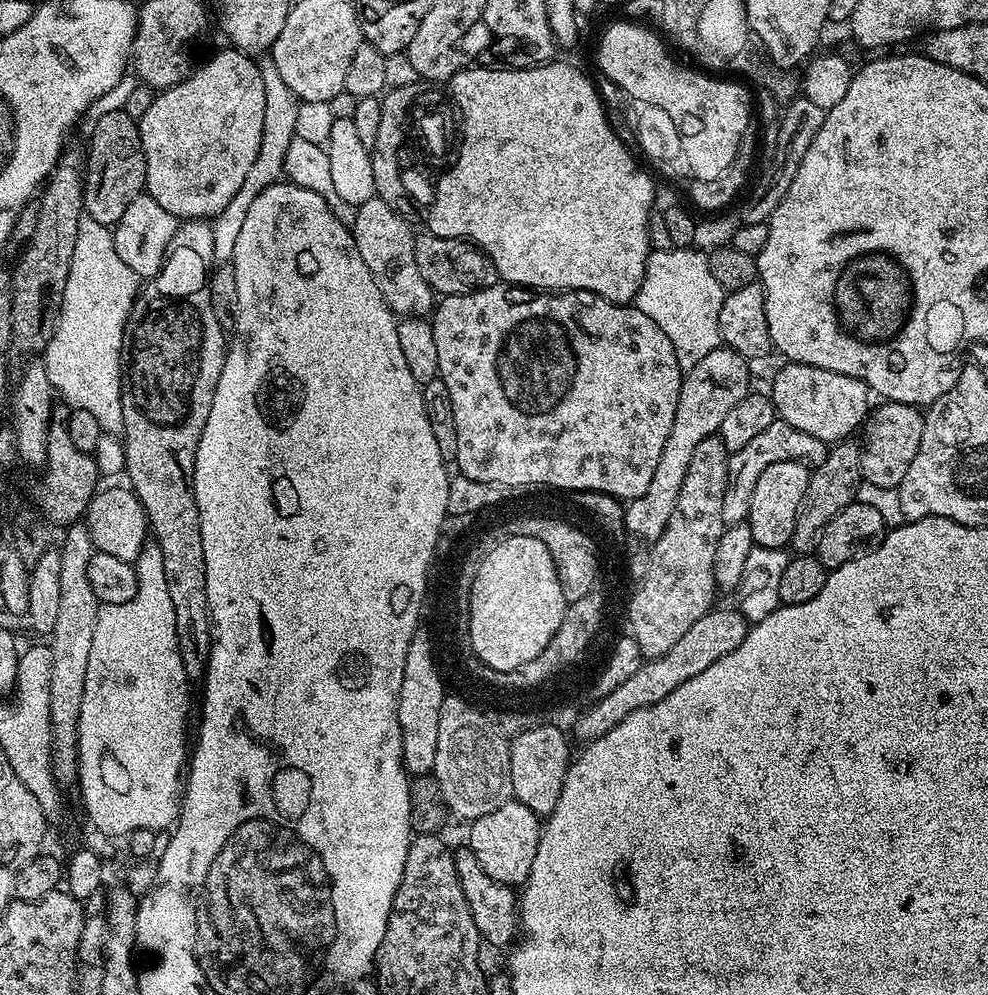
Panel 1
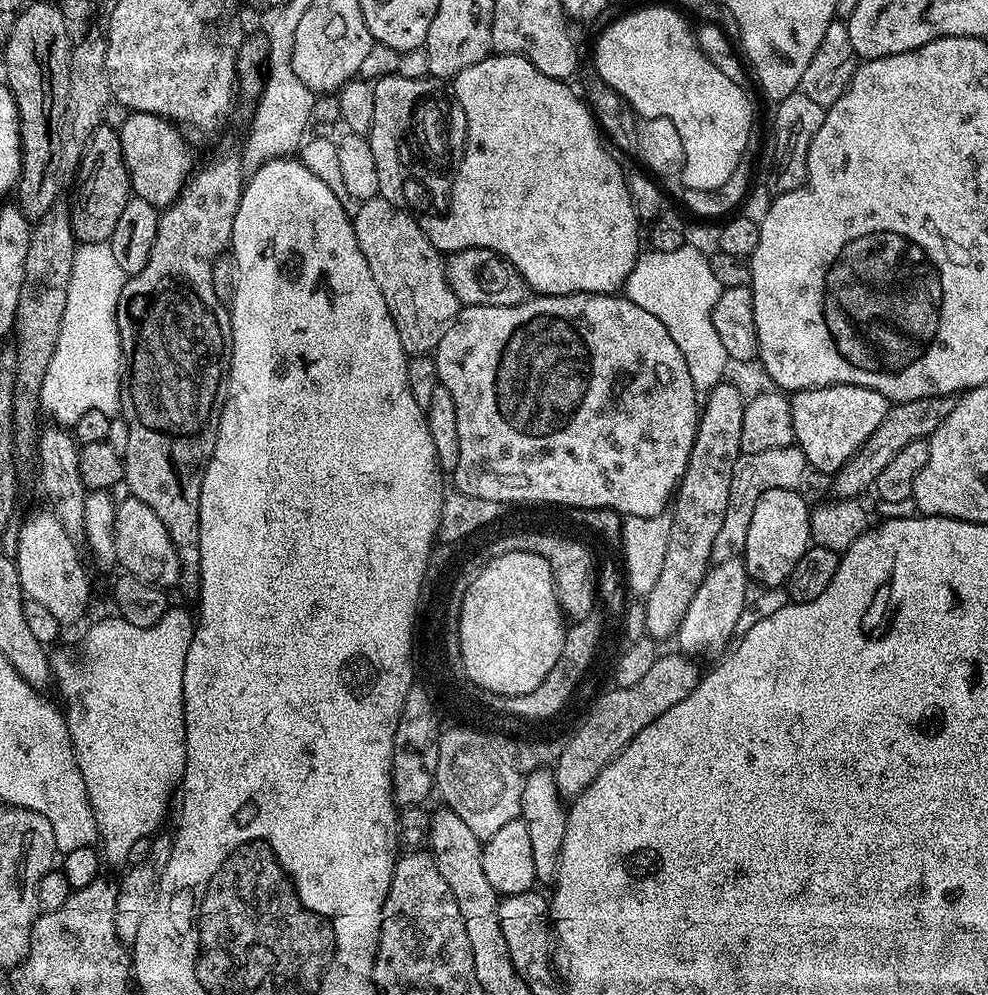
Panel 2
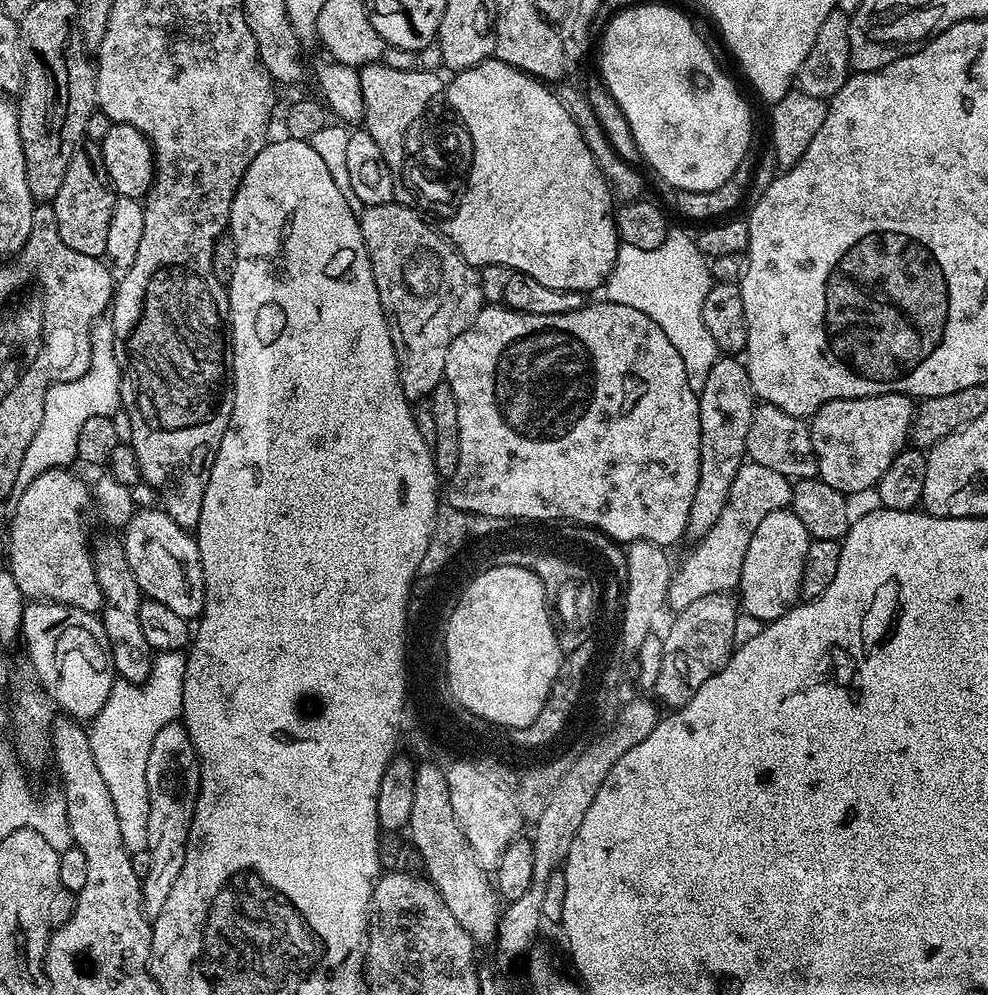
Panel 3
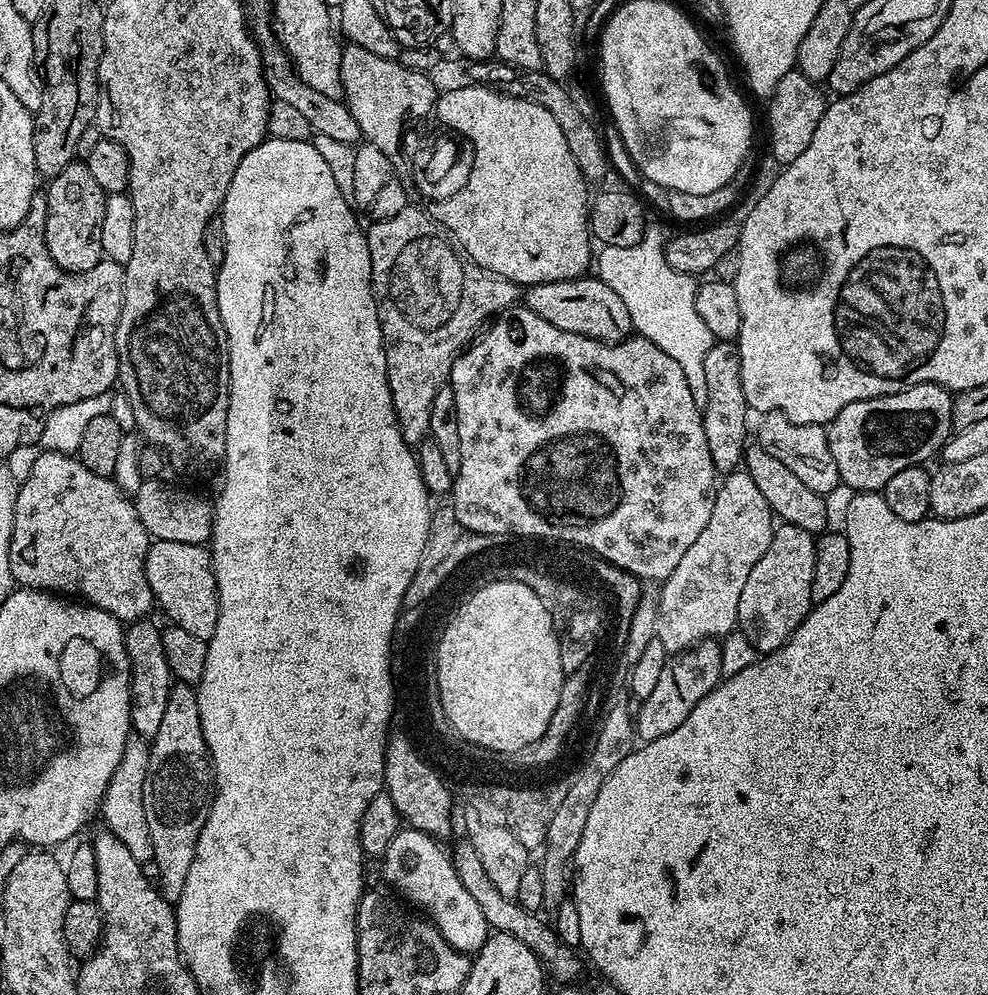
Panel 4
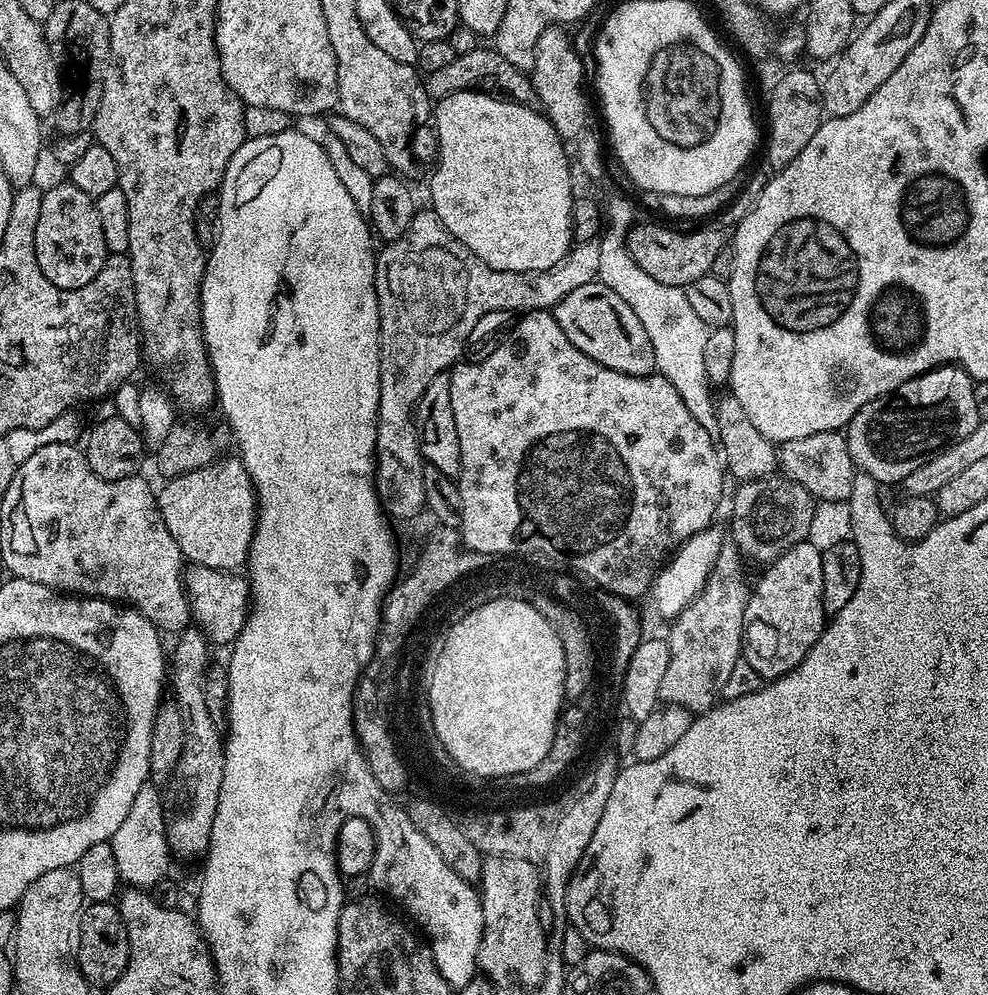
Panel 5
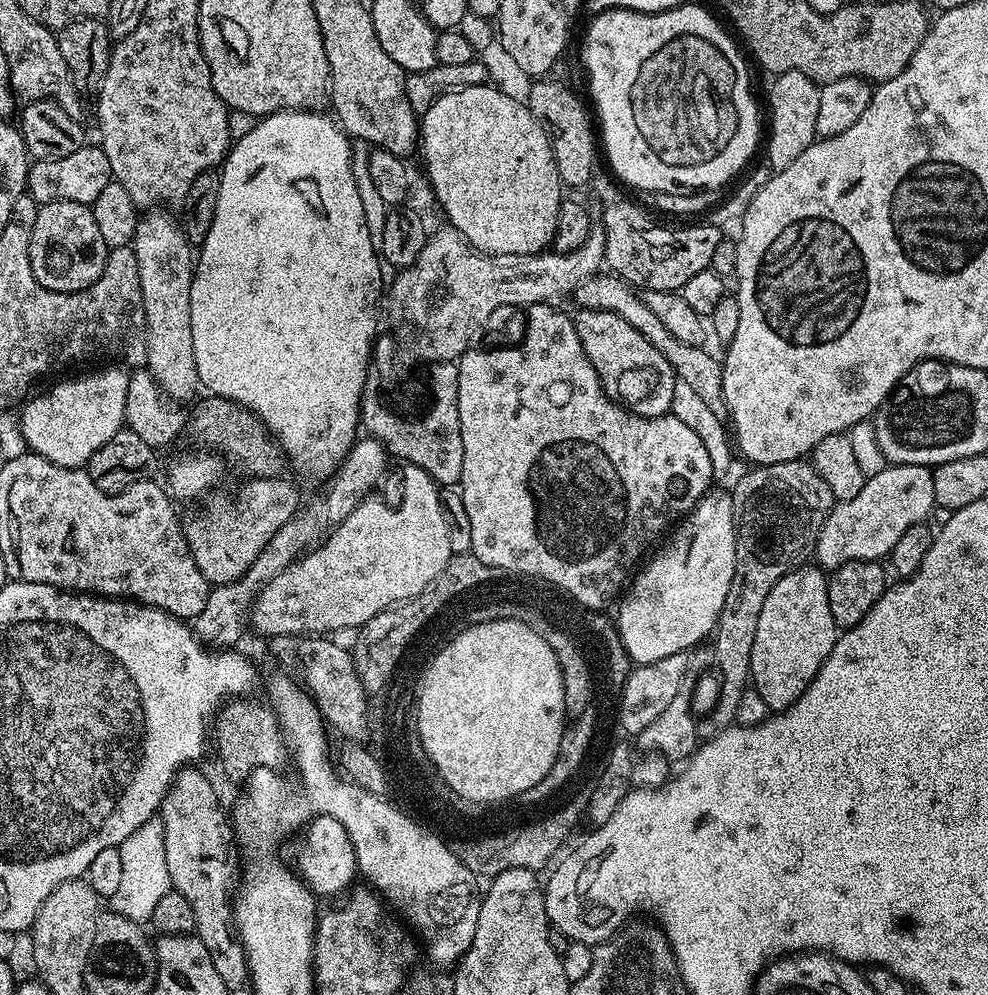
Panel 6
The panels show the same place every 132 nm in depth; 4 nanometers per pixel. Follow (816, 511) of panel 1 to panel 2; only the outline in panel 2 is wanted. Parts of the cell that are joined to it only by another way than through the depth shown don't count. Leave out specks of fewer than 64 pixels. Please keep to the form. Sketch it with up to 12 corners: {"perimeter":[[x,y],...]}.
{"perimeter":[[952,396],[901,400],[831,477],[832,496],[859,497],[890,458],[946,422]]}

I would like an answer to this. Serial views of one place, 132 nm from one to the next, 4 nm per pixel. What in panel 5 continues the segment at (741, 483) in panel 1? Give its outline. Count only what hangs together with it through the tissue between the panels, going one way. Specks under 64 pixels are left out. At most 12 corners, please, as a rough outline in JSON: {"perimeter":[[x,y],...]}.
{"perimeter":[[720,551],[671,621],[665,705],[717,703],[742,658],[750,584]]}

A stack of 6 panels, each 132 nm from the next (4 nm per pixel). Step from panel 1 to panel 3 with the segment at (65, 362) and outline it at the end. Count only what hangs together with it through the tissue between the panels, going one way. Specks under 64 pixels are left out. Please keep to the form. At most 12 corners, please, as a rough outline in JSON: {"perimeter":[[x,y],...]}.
{"perimeter":[[111,323],[92,325],[86,374],[46,390],[13,497],[77,459],[86,418],[121,407]]}

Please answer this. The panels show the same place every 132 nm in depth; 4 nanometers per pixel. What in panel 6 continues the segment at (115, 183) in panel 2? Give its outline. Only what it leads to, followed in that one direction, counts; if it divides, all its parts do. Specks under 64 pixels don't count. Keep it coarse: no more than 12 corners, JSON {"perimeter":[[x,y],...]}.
{"perimeter":[[87,204],[36,209],[34,278],[81,292],[102,274],[108,244]]}

